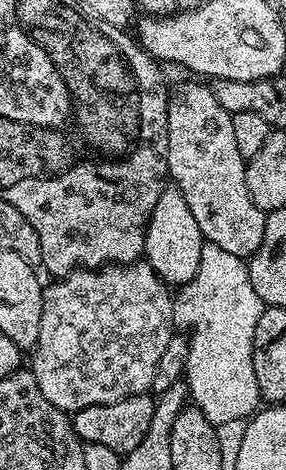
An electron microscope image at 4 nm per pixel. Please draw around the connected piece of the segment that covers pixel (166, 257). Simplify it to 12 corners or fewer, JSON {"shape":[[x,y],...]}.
{"shape":[[166,188],[145,228],[143,254],[166,283],[199,268],[199,224]]}

